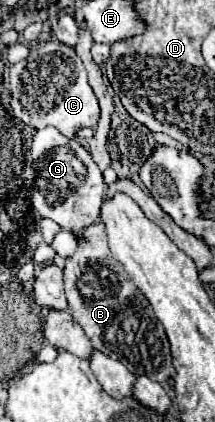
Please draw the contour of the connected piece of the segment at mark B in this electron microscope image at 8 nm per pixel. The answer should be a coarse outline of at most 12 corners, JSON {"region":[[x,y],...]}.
{"region":[[105,225],[65,259],[73,319],[133,375],[175,375],[151,303]]}

